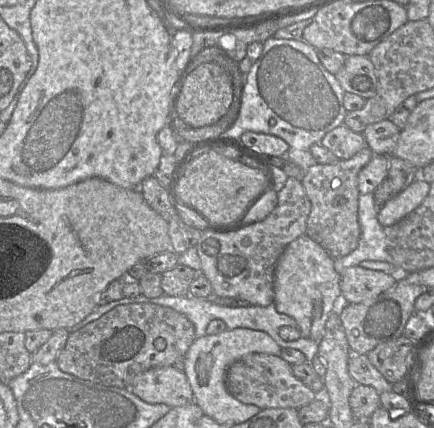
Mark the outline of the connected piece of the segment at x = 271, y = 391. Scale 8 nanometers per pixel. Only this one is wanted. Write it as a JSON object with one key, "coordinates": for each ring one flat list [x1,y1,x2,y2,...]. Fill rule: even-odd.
{"coordinates":[[253,353,233,363,227,370,225,385,229,393,245,404,253,404,260,409,294,408,296,410,316,398,309,387,294,374,291,365,281,356]]}

